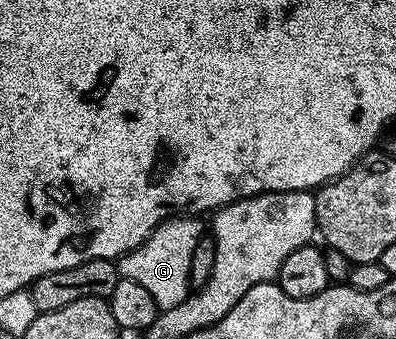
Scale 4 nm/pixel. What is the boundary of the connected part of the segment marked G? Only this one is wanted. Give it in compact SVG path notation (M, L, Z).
M173 215L143 241L138 248L123 253L115 262L121 278L139 283L154 299L157 310L178 307L190 296L190 269L199 240L206 235L206 225L196 215Z

